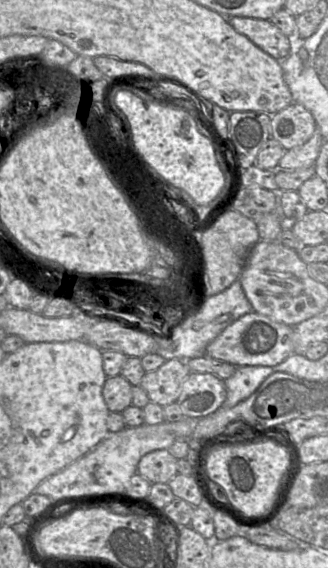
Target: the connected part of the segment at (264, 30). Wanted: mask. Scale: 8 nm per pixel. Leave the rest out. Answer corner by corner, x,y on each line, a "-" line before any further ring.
240,16
227,18
238,33
245,35
274,59
283,60
290,54
289,37
283,34
270,20

